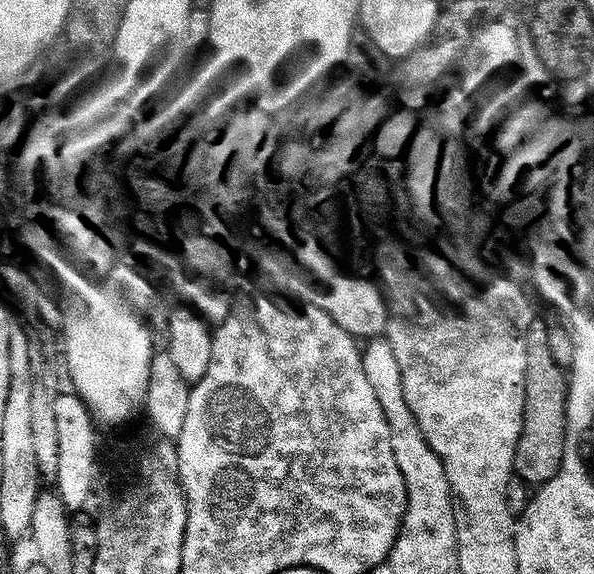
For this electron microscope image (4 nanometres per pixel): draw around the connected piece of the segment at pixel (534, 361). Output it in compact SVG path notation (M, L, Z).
M535 318L528 326L526 335L526 389L520 438L516 442L513 475L527 486L547 484L562 468L564 446L568 439L566 427L566 385L567 373L552 358L548 350L548 324L542 318Z

